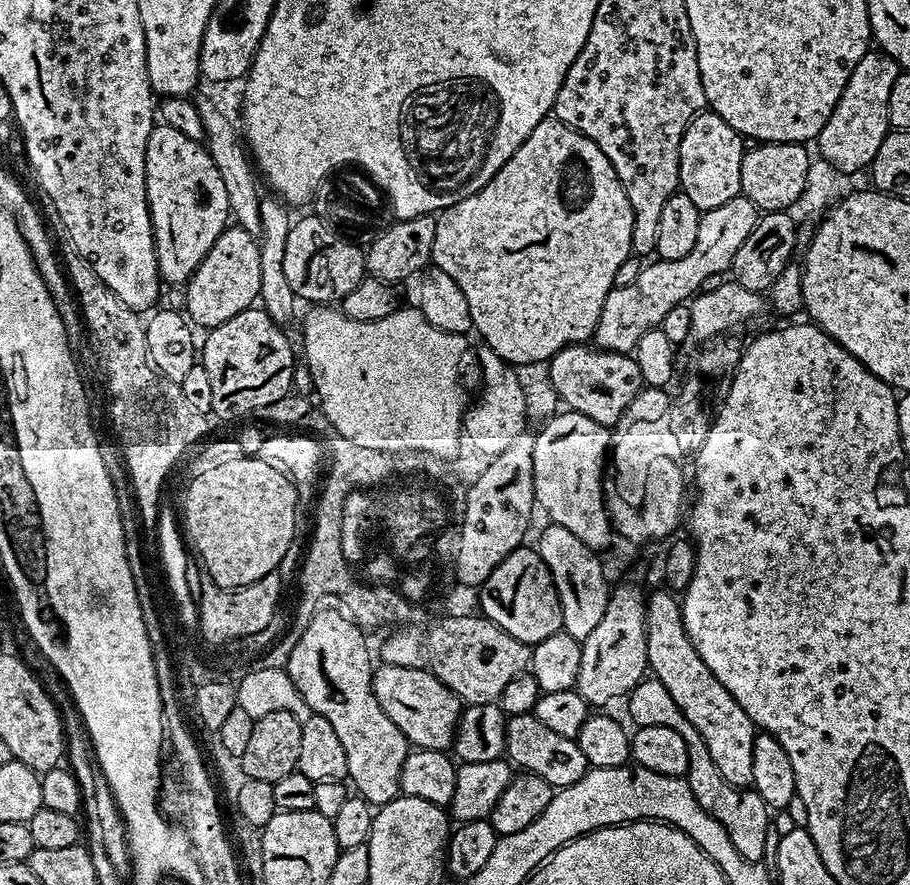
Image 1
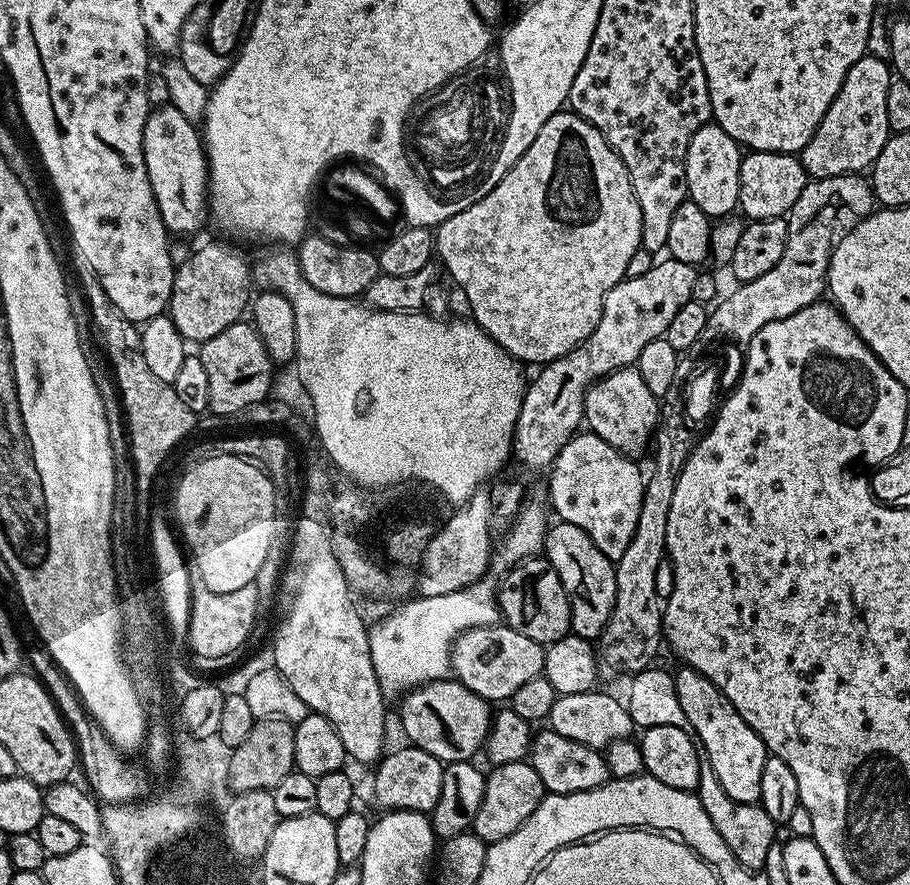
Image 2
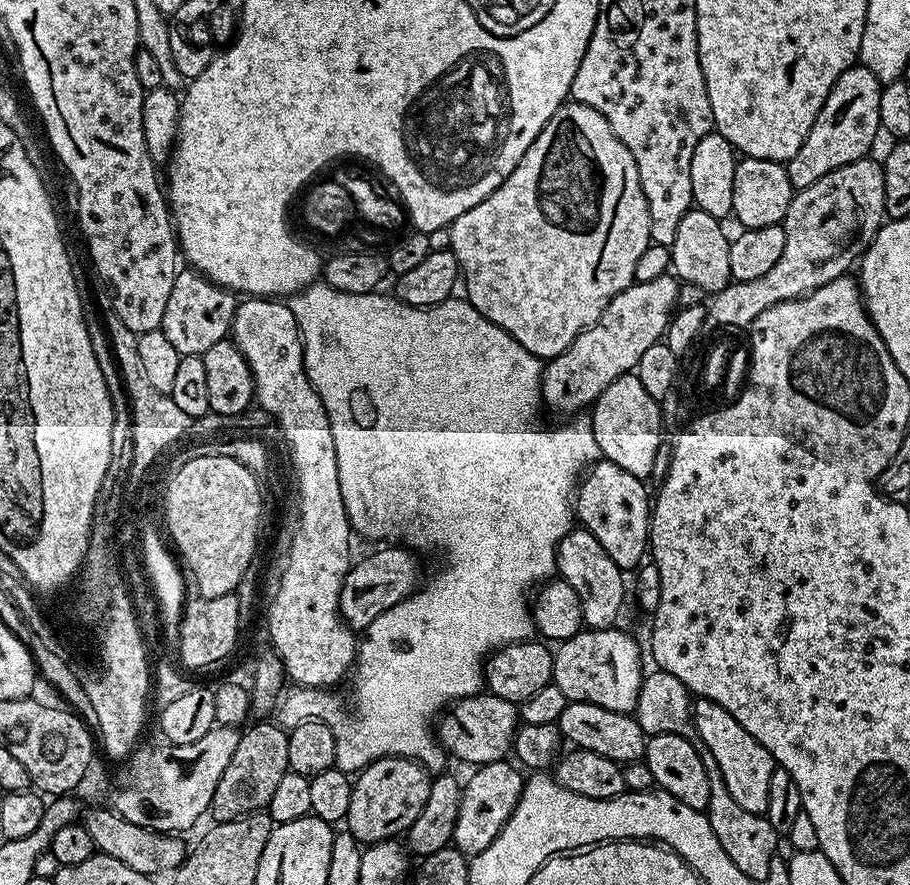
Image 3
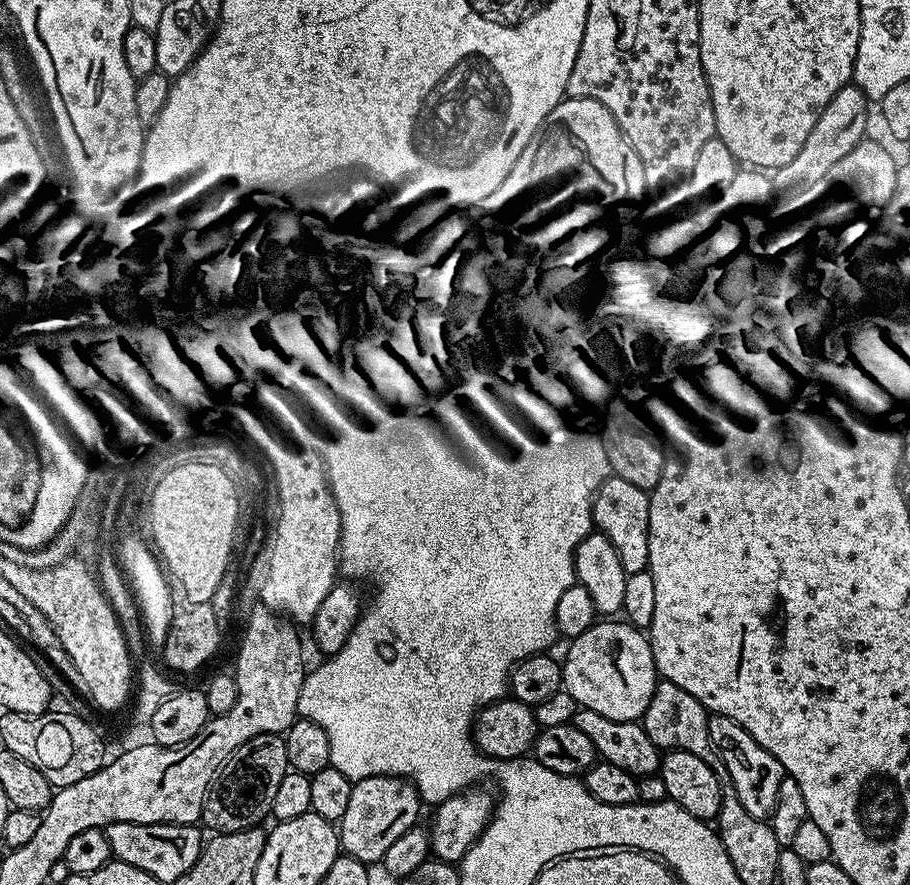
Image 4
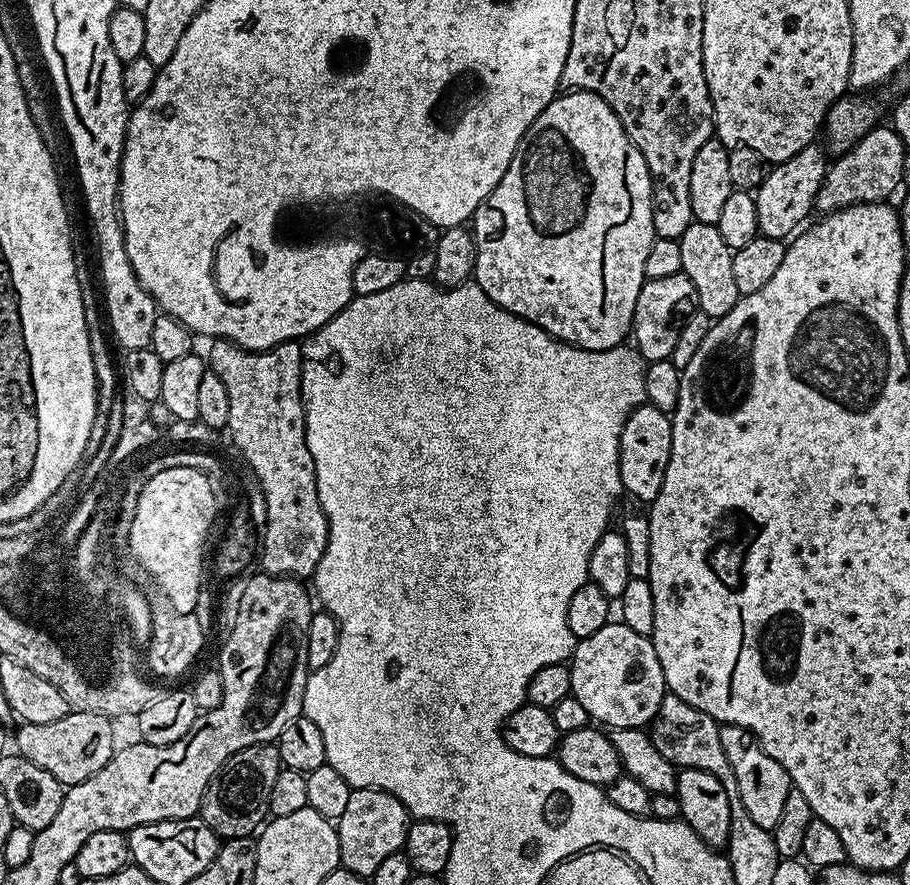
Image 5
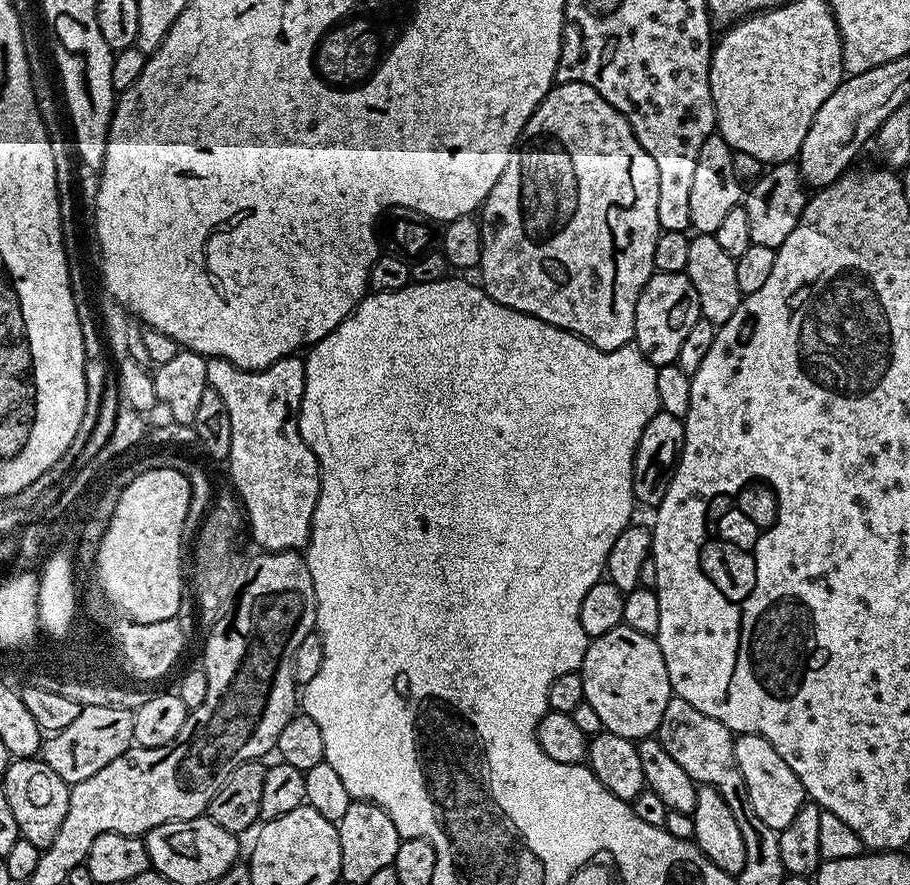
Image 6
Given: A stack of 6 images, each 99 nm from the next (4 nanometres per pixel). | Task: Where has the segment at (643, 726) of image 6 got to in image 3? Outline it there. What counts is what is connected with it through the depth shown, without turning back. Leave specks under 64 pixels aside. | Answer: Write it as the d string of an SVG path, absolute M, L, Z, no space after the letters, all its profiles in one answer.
M613 626L581 630L574 638L559 641L552 657L552 683L558 686L558 690L562 690L562 694L566 694L570 702L585 700L594 706L602 706L615 712L631 713L635 709L638 690L645 677L645 673L640 672L640 648L630 633L619 632L618 629L619 627Z

